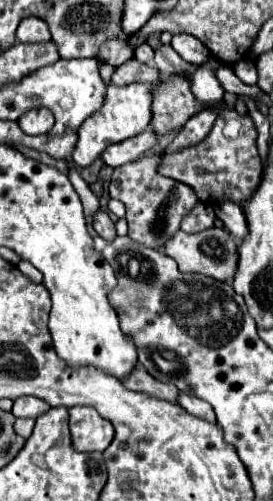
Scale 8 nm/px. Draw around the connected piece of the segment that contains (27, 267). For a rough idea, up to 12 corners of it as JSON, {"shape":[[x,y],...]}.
{"shape":[[25,260],[17,264],[31,282],[41,282],[43,276]]}

